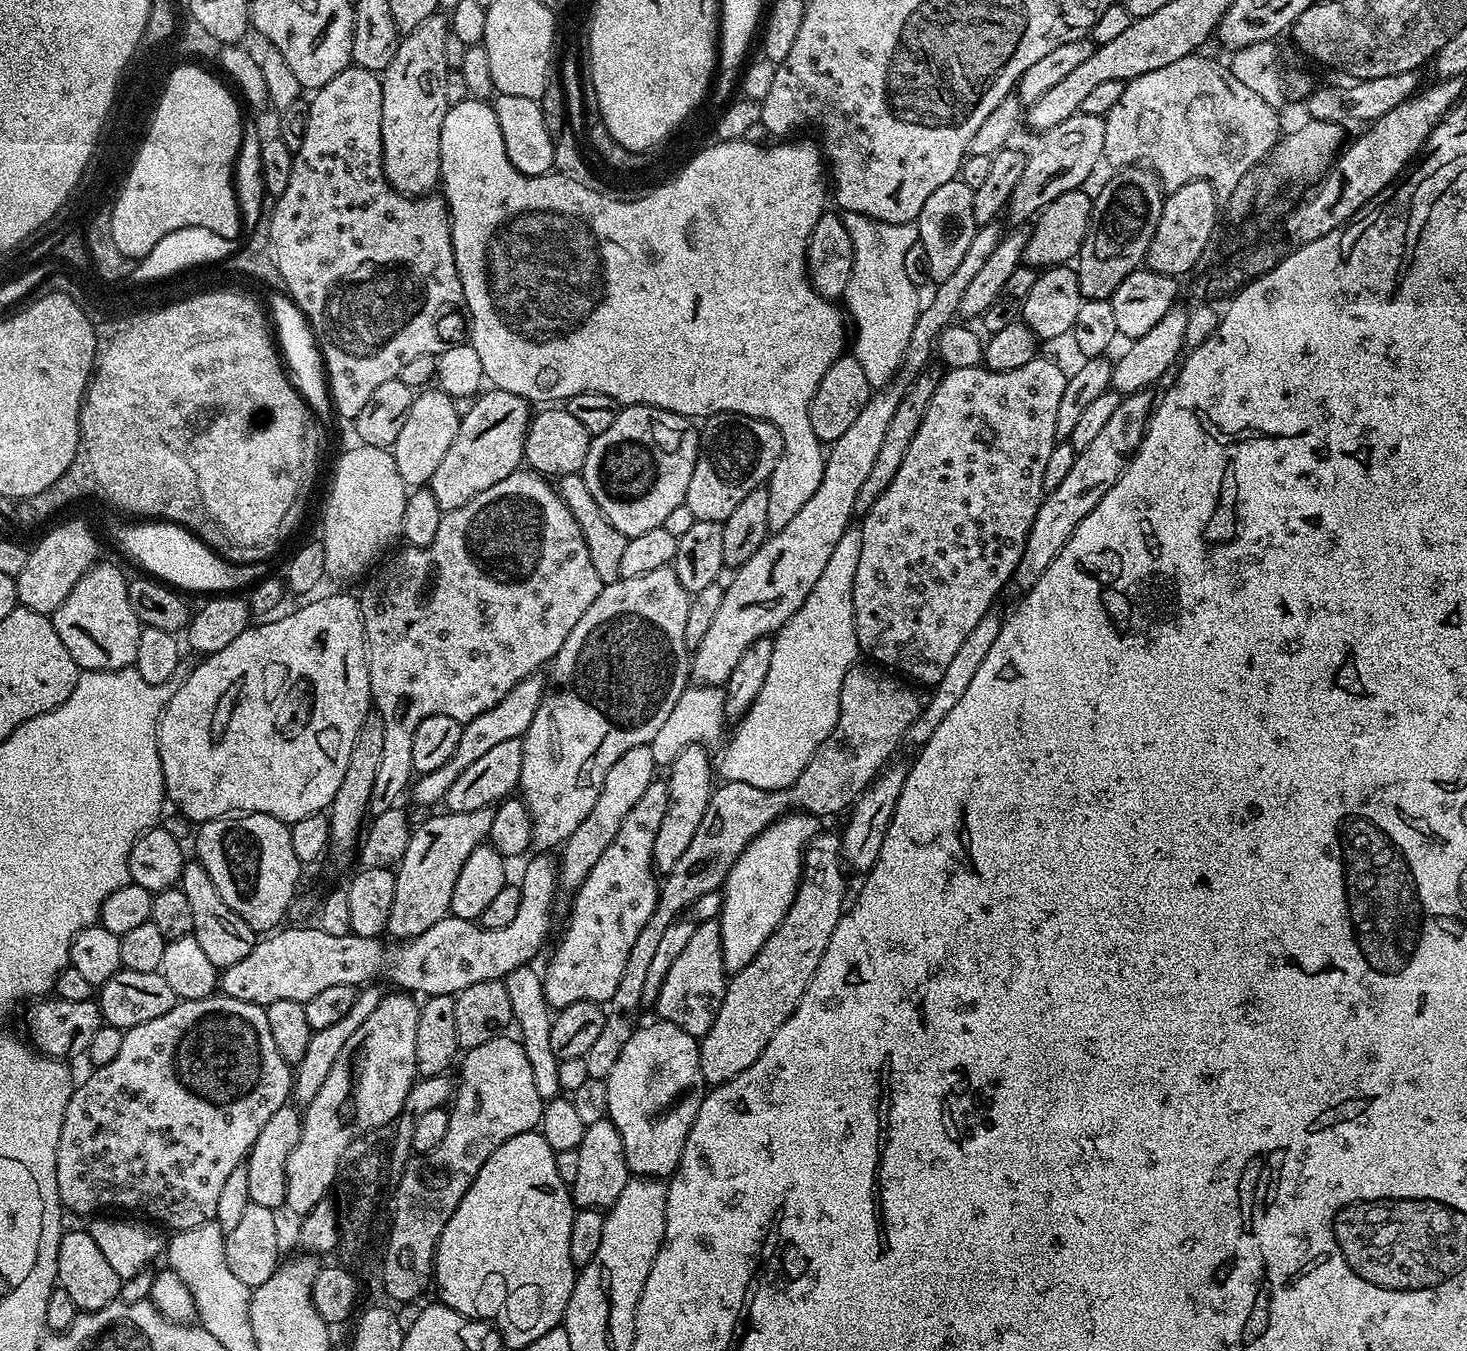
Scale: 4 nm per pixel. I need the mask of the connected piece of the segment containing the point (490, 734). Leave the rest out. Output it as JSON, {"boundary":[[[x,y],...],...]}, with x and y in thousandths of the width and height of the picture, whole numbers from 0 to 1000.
{"boundary":[[[368,499],[360,500],[356,505],[353,505],[353,508],[350,508],[350,511],[348,511],[348,514],[345,514],[345,517],[342,517],[339,520],[339,523],[334,523],[334,526],[326,528],[326,531],[318,534],[315,540],[315,546],[312,549],[312,553],[310,554],[307,564],[299,567],[299,570],[293,570],[283,575],[279,583],[282,594],[299,596],[302,593],[304,585],[307,585],[309,576],[312,576],[312,573],[315,573],[315,570],[318,570],[318,567],[326,564],[326,561],[329,561],[329,558],[331,558],[331,555],[335,555],[336,552],[339,552],[342,549],[354,548],[357,541],[361,537],[361,534],[364,534],[364,528],[371,516],[372,503],[372,501],[371,503],[369,501],[370,500]]]}

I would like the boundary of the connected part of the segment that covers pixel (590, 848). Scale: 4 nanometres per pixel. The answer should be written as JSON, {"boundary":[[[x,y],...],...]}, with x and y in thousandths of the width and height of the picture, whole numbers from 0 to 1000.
{"boundary":[[[438,551],[432,552],[432,555],[427,555],[427,558],[424,558],[424,561],[419,564],[419,567],[416,567],[413,573],[413,579],[410,579],[408,594],[405,594],[405,600],[399,603],[394,614],[391,614],[391,617],[389,617],[389,620],[383,625],[383,630],[381,631],[382,634],[380,634],[380,654],[382,658],[395,657],[399,647],[405,644],[405,638],[408,638],[408,635],[410,635],[410,631],[413,630],[413,626],[419,623],[425,607],[427,606],[427,603],[429,603],[429,599],[435,594],[435,591],[438,591],[440,582],[443,582],[443,579],[448,577],[449,568],[446,561],[444,553]]]}

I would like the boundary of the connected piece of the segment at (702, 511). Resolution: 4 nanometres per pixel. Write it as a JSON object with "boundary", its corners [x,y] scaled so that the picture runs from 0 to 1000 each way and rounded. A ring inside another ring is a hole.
{"boundary":[[[488,305],[479,314],[476,320],[477,332],[466,372],[474,385],[492,386],[511,363],[523,359],[528,345],[530,345],[530,339],[533,339],[533,321],[525,312],[500,305]]]}

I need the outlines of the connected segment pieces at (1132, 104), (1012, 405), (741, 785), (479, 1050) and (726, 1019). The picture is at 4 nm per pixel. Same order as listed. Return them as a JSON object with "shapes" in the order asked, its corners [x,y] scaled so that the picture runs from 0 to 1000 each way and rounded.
{"shapes":[[[[813,39],[767,61],[761,78],[753,88],[751,117],[759,126],[782,121],[790,131],[794,143],[803,141],[813,134],[824,134],[829,142],[829,147],[836,150],[847,132],[851,130],[859,118],[862,119],[865,116],[874,99],[873,84],[858,70],[846,61],[835,47],[818,41],[821,40]]],[[[707,265],[699,268],[699,271],[694,271],[694,274],[683,274],[678,275],[670,271],[664,272],[648,272],[638,283],[637,295],[631,301],[631,309],[628,309],[628,315],[626,315],[626,321],[623,321],[623,327],[618,332],[618,339],[615,339],[615,345],[612,345],[612,351],[609,351],[609,357],[601,363],[601,366],[588,380],[589,388],[586,389],[588,395],[588,404],[585,407],[585,422],[582,422],[582,434],[579,436],[579,446],[582,449],[582,460],[584,461],[584,476],[586,482],[589,483],[598,492],[624,505],[625,507],[637,508],[642,505],[642,499],[645,499],[645,493],[648,493],[650,484],[655,480],[656,475],[669,460],[672,454],[677,452],[679,440],[692,427],[693,420],[697,413],[697,407],[699,398],[702,395],[702,389],[705,389],[705,383],[709,377],[709,372],[713,365],[710,360],[710,354],[713,349],[713,341],[716,340],[716,333],[721,328],[720,316],[721,315],[721,300],[727,289],[728,278],[717,266]]],[[[581,491],[581,494],[573,500],[571,534],[567,537],[563,549],[560,549],[554,560],[551,560],[549,570],[544,573],[538,583],[519,585],[517,582],[511,582],[511,579],[498,577],[491,580],[491,583],[490,581],[486,585],[481,597],[481,603],[479,603],[479,609],[470,626],[465,631],[465,635],[462,635],[459,644],[452,649],[449,657],[446,677],[443,677],[443,682],[438,685],[435,695],[432,697],[432,701],[427,709],[424,725],[419,732],[419,736],[416,736],[411,744],[410,765],[408,765],[405,774],[402,774],[398,782],[401,799],[414,799],[421,785],[421,780],[424,780],[424,774],[429,771],[429,765],[434,763],[434,751],[438,748],[438,729],[440,727],[440,721],[443,719],[451,691],[454,689],[454,685],[457,685],[466,676],[464,674],[466,672],[471,673],[480,662],[491,660],[496,645],[499,643],[506,629],[509,629],[510,624],[519,617],[519,614],[522,614],[522,611],[528,609],[531,604],[536,604],[539,600],[545,600],[550,601],[551,604],[562,605],[562,604],[567,604],[569,601],[575,602],[580,599],[584,591],[609,562],[607,560],[610,558],[611,553],[616,551],[616,545],[620,540],[623,531],[626,531],[626,528],[630,525],[631,519],[628,515],[627,518],[626,514],[624,512],[625,510],[621,506],[594,491],[586,491]]],[[[342,765],[334,768],[334,771],[329,771],[329,774],[318,776],[316,782],[313,785],[314,802],[312,799],[309,805],[309,813],[305,824],[307,834],[304,836],[304,840],[296,852],[279,859],[275,868],[271,872],[271,876],[273,877],[270,879],[270,892],[267,894],[267,910],[264,912],[264,925],[262,927],[262,956],[273,965],[285,962],[289,953],[291,950],[292,953],[296,942],[297,919],[300,917],[304,905],[307,905],[312,890],[315,890],[318,881],[320,881],[331,857],[334,857],[342,845],[369,834],[372,815],[367,811],[363,793],[354,769],[348,770],[346,765]]],[[[562,614],[551,624],[550,628],[548,629],[548,640],[545,645],[545,654],[543,657],[541,668],[539,671],[539,674],[536,674],[536,679],[533,679],[533,682],[528,688],[528,691],[525,691],[525,694],[522,694],[522,700],[519,700],[519,703],[517,703],[514,712],[511,712],[511,715],[509,715],[506,718],[498,720],[496,732],[494,734],[494,738],[492,739],[492,745],[489,745],[489,751],[487,754],[487,759],[484,759],[484,762],[481,767],[476,768],[477,785],[479,786],[479,795],[480,796],[481,803],[487,804],[489,802],[494,802],[495,801],[498,801],[498,798],[503,798],[503,795],[506,795],[506,792],[509,792],[509,789],[514,789],[517,780],[519,780],[519,777],[522,777],[522,771],[525,771],[525,768],[528,768],[528,765],[530,763],[530,759],[533,759],[533,756],[536,756],[536,754],[539,754],[539,751],[541,751],[541,748],[544,745],[544,742],[547,739],[547,736],[549,733],[552,724],[555,724],[555,718],[558,718],[558,712],[560,712],[560,706],[566,697],[566,691],[569,691],[569,685],[571,685],[573,679],[575,678],[577,674],[575,660],[578,657],[578,651],[575,649],[577,640],[574,636],[573,623],[573,620],[571,618],[571,617],[569,619],[569,617]]]]}

